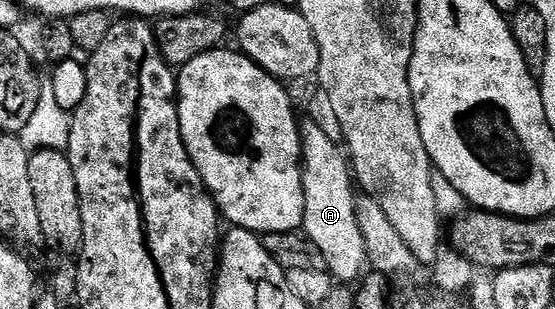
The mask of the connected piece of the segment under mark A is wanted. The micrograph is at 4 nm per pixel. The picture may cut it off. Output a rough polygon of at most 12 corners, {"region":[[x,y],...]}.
{"region":[[309,118],[301,231],[336,281],[368,263],[348,153]]}

